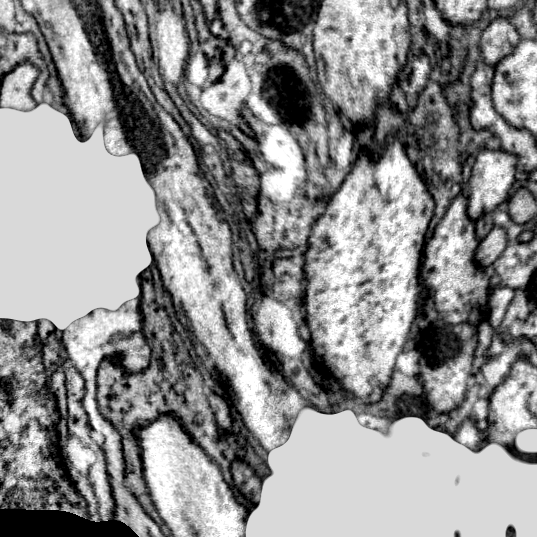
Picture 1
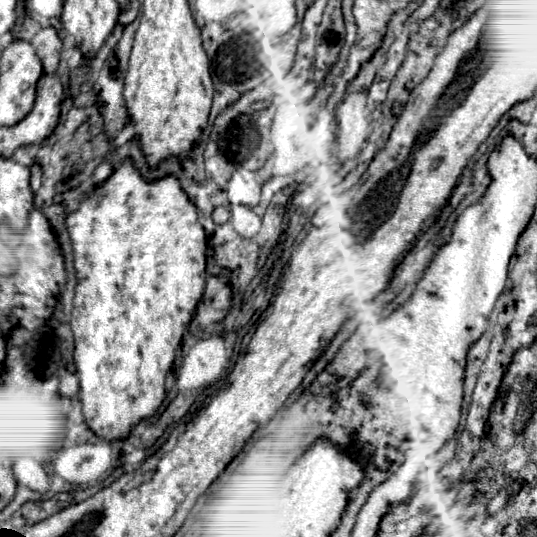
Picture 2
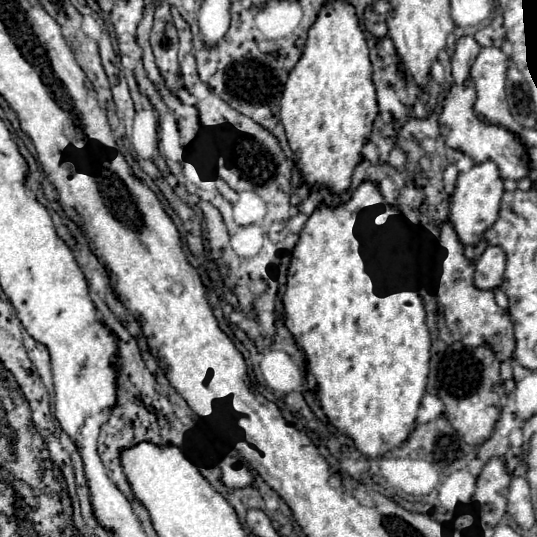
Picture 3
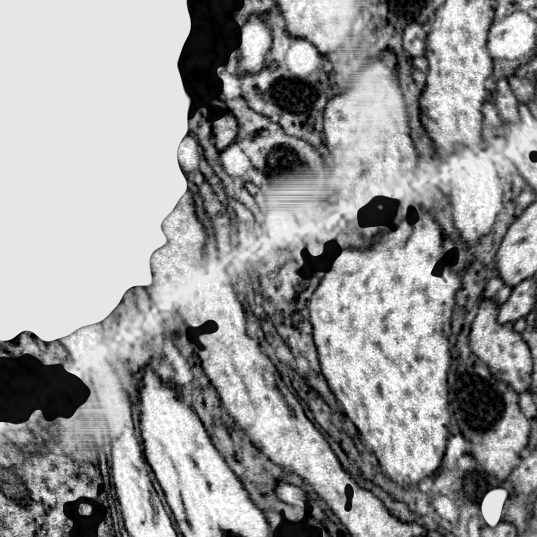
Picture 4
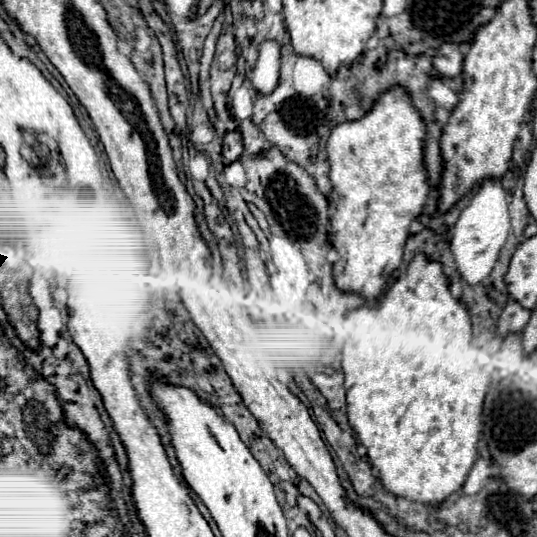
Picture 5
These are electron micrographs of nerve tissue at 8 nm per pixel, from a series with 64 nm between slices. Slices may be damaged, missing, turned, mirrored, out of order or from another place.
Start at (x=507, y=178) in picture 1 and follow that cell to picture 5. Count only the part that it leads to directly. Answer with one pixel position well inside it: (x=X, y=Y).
(x=535, y=276)

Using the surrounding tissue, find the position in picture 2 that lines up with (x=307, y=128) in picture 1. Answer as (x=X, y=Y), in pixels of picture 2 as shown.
(x=220, y=159)

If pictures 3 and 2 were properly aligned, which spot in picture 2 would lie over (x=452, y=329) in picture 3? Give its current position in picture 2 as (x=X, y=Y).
(x=48, y=313)

